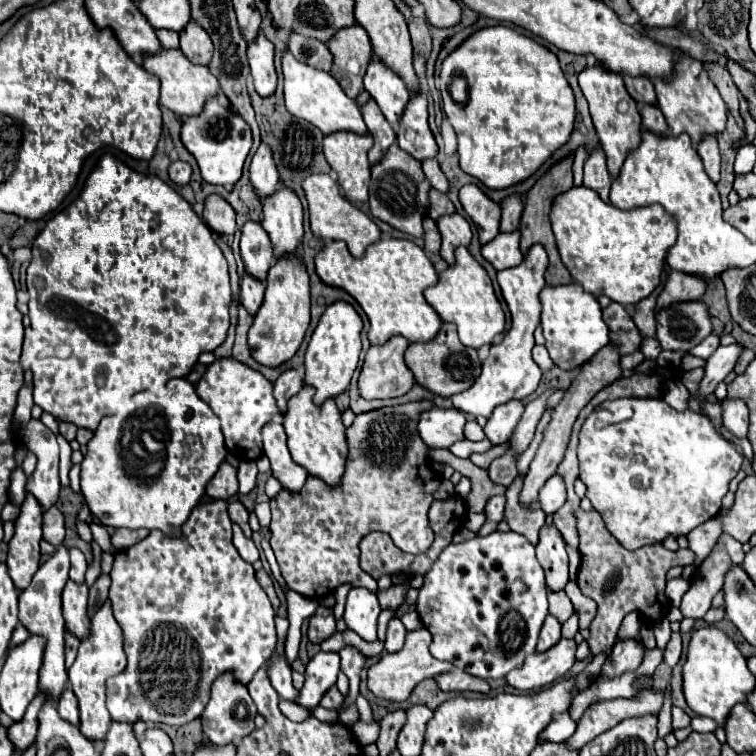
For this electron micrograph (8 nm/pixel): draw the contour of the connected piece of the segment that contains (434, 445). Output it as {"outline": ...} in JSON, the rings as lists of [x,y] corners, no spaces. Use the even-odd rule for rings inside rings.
{"outline":[[[437,405],[423,411],[417,423],[419,437],[429,449],[449,449],[455,441],[463,439],[463,427],[465,415],[459,409],[443,409]]]}

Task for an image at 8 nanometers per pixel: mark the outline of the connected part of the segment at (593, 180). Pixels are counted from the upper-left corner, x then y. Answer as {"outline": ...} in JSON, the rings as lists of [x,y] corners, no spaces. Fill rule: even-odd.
{"outline":[[[595,149],[587,161],[585,161],[585,179],[583,185],[593,189],[605,203],[609,201],[609,189],[611,189],[611,175],[607,171],[607,163],[605,163],[605,153],[601,149]]]}

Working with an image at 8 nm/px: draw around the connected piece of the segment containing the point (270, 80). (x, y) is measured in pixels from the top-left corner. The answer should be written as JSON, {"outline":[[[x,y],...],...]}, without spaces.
{"outline":[[[259,33],[257,41],[247,47],[247,59],[255,81],[255,91],[261,97],[271,97],[277,89],[277,73],[273,65],[273,43]]]}

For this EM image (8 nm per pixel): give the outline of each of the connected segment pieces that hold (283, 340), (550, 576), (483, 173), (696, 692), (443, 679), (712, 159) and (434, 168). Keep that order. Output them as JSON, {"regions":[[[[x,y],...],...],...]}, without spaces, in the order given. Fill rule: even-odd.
{"regions":[[[[281,257],[269,269],[265,301],[259,307],[249,329],[249,349],[257,363],[279,367],[287,363],[299,349],[309,327],[309,275],[299,257]]],[[[545,525],[541,529],[541,539],[535,549],[537,549],[537,559],[545,571],[545,583],[549,591],[565,589],[569,581],[569,573],[567,573],[569,559],[565,551],[565,541],[561,533],[555,529],[555,525],[551,527]]],[[[487,27],[471,35],[443,61],[439,79],[443,113],[459,141],[459,165],[467,175],[479,179],[489,189],[499,191],[529,179],[559,147],[569,141],[575,129],[575,97],[557,57],[543,45],[509,27]],[[459,77],[467,83],[467,103],[457,103],[451,97],[451,83]]],[[[715,627],[693,629],[691,643],[687,649],[687,661],[681,669],[683,675],[683,695],[687,705],[703,717],[717,721],[721,727],[727,721],[729,711],[737,703],[747,701],[747,693],[755,687],[755,677],[747,669],[747,659],[735,647],[735,643]]],[[[453,669],[449,673],[441,673],[435,677],[437,685],[443,691],[479,691],[479,693],[489,693],[489,683],[485,679],[473,677],[469,673],[463,673],[461,669]]],[[[705,137],[699,147],[697,147],[697,153],[705,165],[705,173],[715,181],[719,183],[721,179],[721,159],[719,159],[719,147],[717,147],[717,139],[715,137]]],[[[425,159],[425,161],[421,163],[421,167],[423,167],[423,173],[425,173],[425,177],[429,179],[431,187],[435,187],[437,191],[445,193],[445,191],[447,191],[447,187],[449,187],[449,183],[447,183],[447,179],[445,179],[443,171],[439,169],[437,159]]]]}

